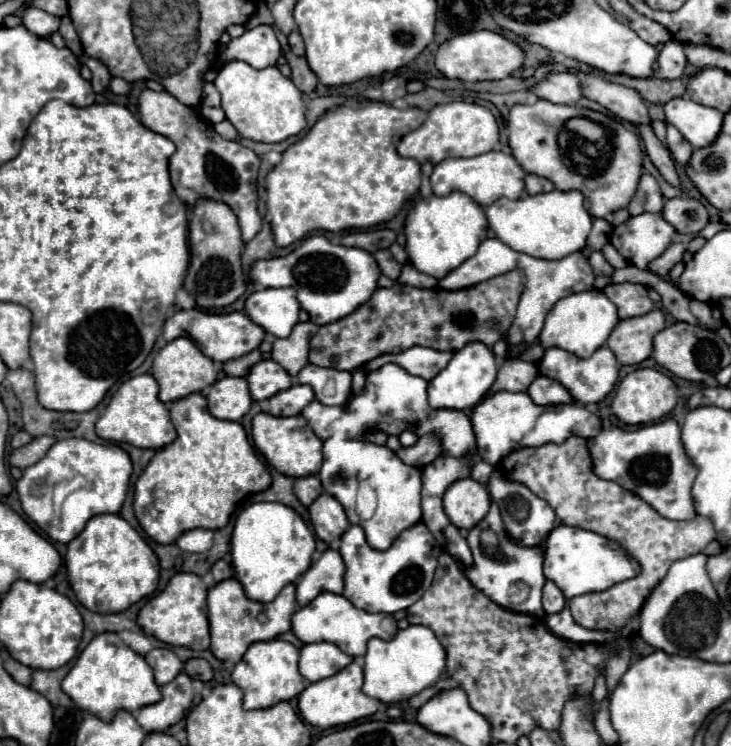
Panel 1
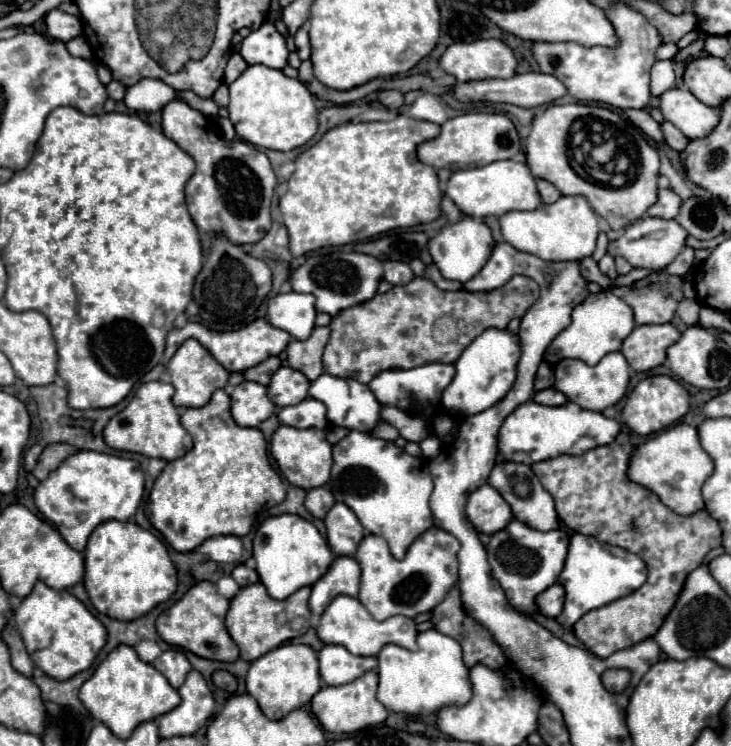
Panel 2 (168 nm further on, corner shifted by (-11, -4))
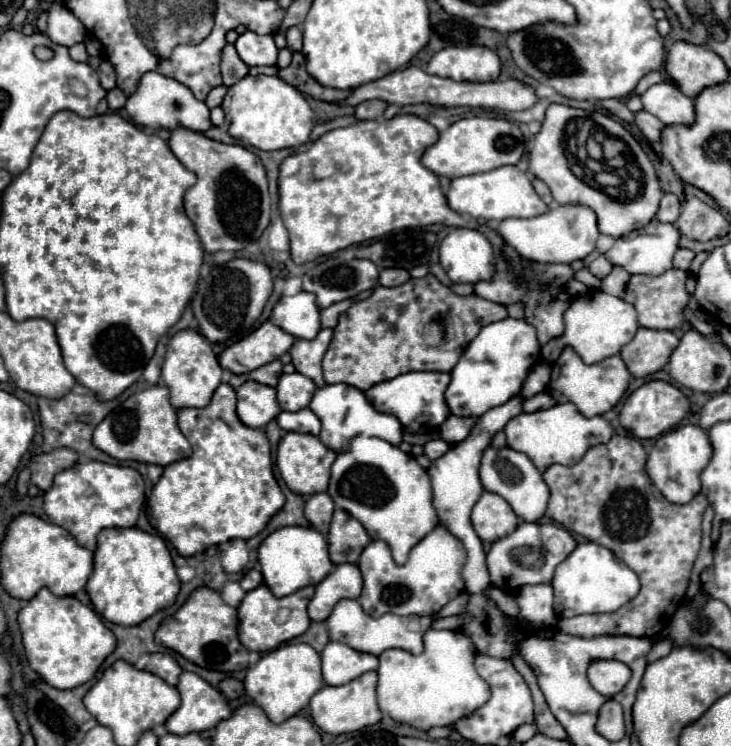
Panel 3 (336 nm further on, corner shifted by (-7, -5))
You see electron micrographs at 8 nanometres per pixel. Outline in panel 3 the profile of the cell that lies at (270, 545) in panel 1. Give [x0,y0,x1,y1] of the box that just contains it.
[259,527,333,597]

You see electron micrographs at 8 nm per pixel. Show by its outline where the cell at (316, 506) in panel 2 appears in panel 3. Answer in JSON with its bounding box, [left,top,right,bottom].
[305,493,335,535]

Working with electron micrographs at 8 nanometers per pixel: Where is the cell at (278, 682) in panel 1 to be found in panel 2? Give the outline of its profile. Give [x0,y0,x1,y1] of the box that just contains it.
[247,644,321,720]

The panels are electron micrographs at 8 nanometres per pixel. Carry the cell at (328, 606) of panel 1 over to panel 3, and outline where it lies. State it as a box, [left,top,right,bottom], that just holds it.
[327,599,435,655]

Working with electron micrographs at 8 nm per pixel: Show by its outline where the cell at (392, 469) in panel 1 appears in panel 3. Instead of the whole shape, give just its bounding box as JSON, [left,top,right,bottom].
[327,437,439,565]

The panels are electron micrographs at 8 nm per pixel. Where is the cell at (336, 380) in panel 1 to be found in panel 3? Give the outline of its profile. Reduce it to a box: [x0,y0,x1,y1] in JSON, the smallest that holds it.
[309,385,403,453]

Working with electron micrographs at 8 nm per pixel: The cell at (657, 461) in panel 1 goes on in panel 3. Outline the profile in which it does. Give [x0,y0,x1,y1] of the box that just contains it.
[647,425,713,503]

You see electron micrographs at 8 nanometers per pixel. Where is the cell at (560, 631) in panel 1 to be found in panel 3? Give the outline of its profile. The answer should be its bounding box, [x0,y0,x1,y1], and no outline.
[551,543,639,617]

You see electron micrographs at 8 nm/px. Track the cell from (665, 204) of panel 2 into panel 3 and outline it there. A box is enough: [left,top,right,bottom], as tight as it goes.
[657,193,681,223]

